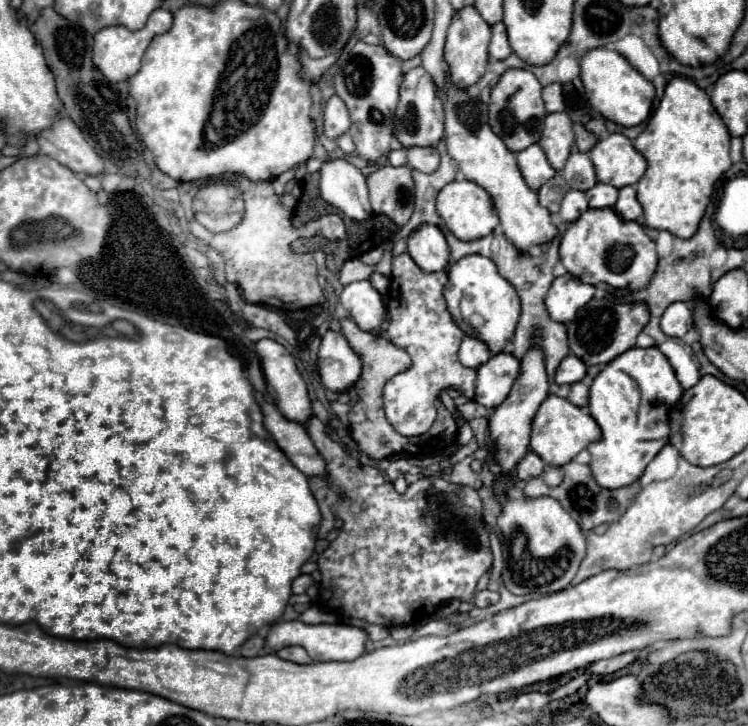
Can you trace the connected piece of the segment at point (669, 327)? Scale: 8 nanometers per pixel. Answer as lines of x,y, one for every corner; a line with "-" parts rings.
673,303
667,307
661,317
661,329
667,337
685,337
685,333
693,327
693,311
687,303

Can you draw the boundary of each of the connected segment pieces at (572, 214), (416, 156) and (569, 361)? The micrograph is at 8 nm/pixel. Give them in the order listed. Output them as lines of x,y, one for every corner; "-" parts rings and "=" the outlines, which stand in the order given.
567,191
567,195
565,195
565,199
561,201
561,209
559,209
559,217
561,217
561,221
565,221
565,223
573,223
573,221
577,221
579,219
579,215
583,213
583,211
587,211
589,209
589,205
587,205
587,199
585,199
585,195
581,193
581,191
=
409,147
409,165
421,173
433,173
439,167
439,153
433,147
=
567,355
557,369
555,381
557,381
557,385
573,385
573,383
581,381
585,377
585,373
587,373
585,363
581,363
581,359
577,359
575,355

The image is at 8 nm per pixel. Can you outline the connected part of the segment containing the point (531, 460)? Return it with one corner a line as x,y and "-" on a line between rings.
527,451
525,457
517,463
517,467
515,467
515,475
517,475
519,479
523,479
523,481
529,481
529,479
541,475
543,469
545,469
543,459
541,459
537,453

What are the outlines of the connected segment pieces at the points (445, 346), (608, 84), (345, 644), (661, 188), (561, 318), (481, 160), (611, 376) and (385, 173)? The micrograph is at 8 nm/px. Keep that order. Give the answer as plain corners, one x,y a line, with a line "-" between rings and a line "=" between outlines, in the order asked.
403,253
393,259
393,275
389,285
389,339
405,349
413,365
391,377
385,385
385,415
393,429
405,437
423,435
435,421
435,399
443,389
457,389
467,399
475,397
475,369
467,369
459,363
457,351
465,333
453,323
447,303
443,299
443,287
447,273
423,273
415,261
=
597,47
585,53
581,59
581,79
591,107
599,111
605,119
623,127
635,127
649,117
655,99
655,87
617,51
=
279,621
271,625
265,637
265,653
277,653
283,647
299,645
313,661
353,661
365,653
367,633
351,625
307,625
303,621
=
673,77
645,131
633,143
647,161
647,171
637,183
637,201
643,207
645,227
669,231
681,239
695,235
715,181
731,167
729,141
731,135
723,119
713,111
709,95
693,81
=
561,275
557,277
547,295
545,295
545,307
549,311
549,317
557,323
569,323
573,315
589,303
589,299
595,295
595,287
581,283
573,275
=
451,83
447,85
449,85
447,93
439,91
445,105
445,141
447,153
457,163
459,171
465,175
467,181
477,183
491,195
505,237
515,245
515,249
525,253
529,247
553,241
559,231
551,223
551,213
539,205
537,193
529,189
527,183
523,181
515,161
515,153
509,151
505,143
497,139
497,135
493,135
487,123
487,105
481,103
479,99
471,99
467,91
455,89
451,87
=
633,347
609,362
591,385
589,411
603,429
603,439
591,443
591,471
605,489
619,489
635,483
649,461
659,453
667,439
653,439
653,433
669,433
667,413
679,403
683,389
671,371
667,357
657,347
=
407,165
379,167
367,177
371,207
379,215
387,215
397,227
403,227
413,213
413,177

